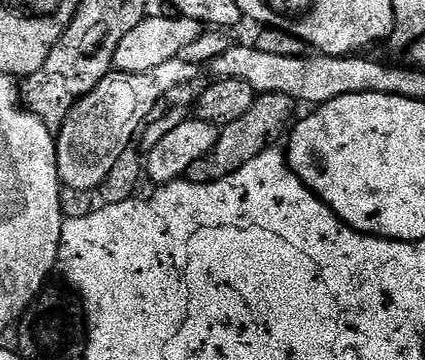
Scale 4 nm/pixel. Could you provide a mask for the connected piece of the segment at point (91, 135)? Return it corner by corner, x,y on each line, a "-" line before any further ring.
178,58
171,62
163,62
163,66
155,66
155,70
114,70
105,76
103,82
99,82
99,86
95,86
95,90
91,90
91,94
83,97
69,112
69,117
62,122
56,133
57,169
62,185
66,189
74,188
77,192
100,189
107,174
116,172
117,165
122,163
124,156
121,155
128,150
129,143
136,136
138,139
147,121
158,111
157,103
168,92
175,91
180,84
191,83
197,72
198,65
188,64

